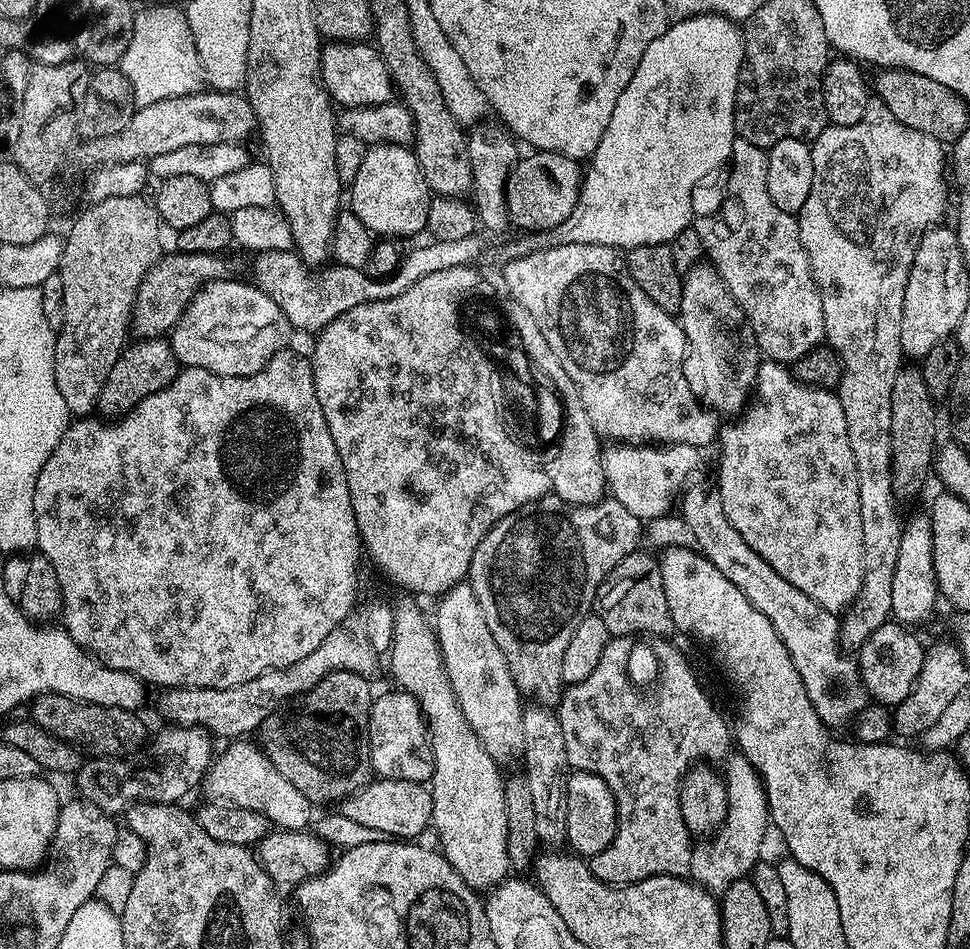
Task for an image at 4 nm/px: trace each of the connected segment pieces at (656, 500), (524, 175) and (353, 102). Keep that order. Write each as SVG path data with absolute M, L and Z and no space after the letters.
M616 442L601 453L604 481L611 497L642 522L665 516L696 470L698 450L689 444L633 444Z
M532 150L521 155L513 165L505 186L508 217L520 230L557 228L574 210L580 197L582 168L577 161L557 152Z
M368 42L325 43L320 54L320 76L328 95L344 108L386 104L394 96L394 83L388 66L379 51Z

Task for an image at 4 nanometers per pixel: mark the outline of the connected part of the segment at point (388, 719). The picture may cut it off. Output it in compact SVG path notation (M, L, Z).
M391 690L392 692L384 692L381 696L377 695L375 699L373 699L366 717L366 752L370 757L370 768L373 773L377 777L386 779L386 780L409 780L410 782L414 782L415 784L419 784L421 782L427 781L430 776L429 769L426 767L426 721L423 716L420 714L420 703L415 700L415 698L409 695L408 692L403 690Z

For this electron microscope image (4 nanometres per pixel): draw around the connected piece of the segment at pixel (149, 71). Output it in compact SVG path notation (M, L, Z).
M141 7L136 13L134 18L134 38L130 38L130 46L126 46L126 54L121 58L119 65L121 72L126 74L126 78L130 82L130 86L134 90L134 98L137 105L143 106L146 104L153 104L154 102L162 102L166 98L178 98L179 96L185 96L191 92L201 91L202 84L200 84L200 76L202 80L202 69L200 66L200 59L198 58L198 50L194 46L194 38L192 37L192 31L188 25L187 15L183 11L180 12L176 8L143 8Z

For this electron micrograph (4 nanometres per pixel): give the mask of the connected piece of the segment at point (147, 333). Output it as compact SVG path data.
M177 250L172 254L173 256L165 255L156 261L136 292L132 310L134 332L137 337L161 337L163 334L171 333L188 303L196 297L196 292L212 280L222 280L229 275L228 264L223 260L225 258L223 255L214 252L186 253Z

